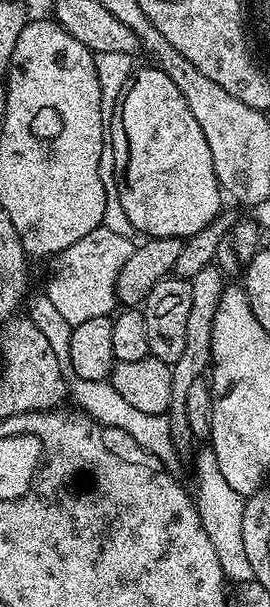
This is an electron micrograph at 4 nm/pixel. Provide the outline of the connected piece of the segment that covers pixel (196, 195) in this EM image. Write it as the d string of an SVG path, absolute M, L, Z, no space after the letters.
M157 65L150 66L143 67L140 71L138 68L127 85L121 100L123 127L119 121L112 122L109 127L113 137L117 193L121 209L125 209L125 214L140 236L143 234L143 237L153 239L186 240L219 218L219 206L225 200L225 195L213 169L213 153L209 153L209 141L205 141L205 133L201 133L201 125L197 125L197 117L193 117L181 89L177 89L177 85L173 85L173 77L166 75Z

